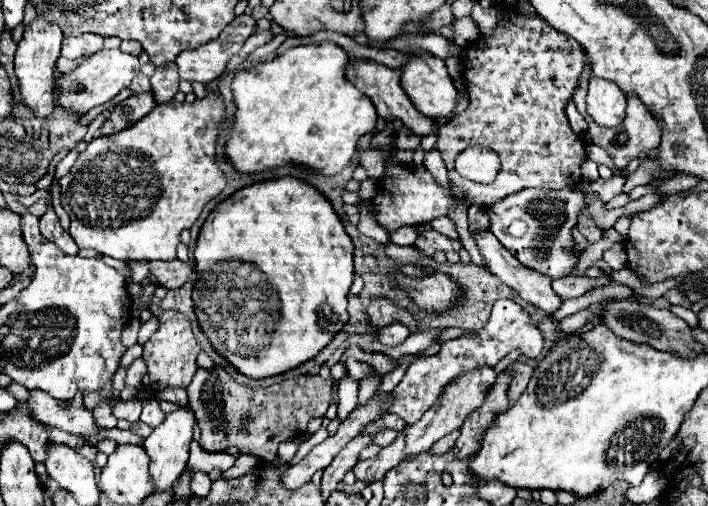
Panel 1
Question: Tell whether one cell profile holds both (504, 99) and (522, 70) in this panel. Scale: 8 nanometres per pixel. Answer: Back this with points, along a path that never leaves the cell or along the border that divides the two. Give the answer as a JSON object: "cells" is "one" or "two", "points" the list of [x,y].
{"cells":"one","points":[[510,81]]}

